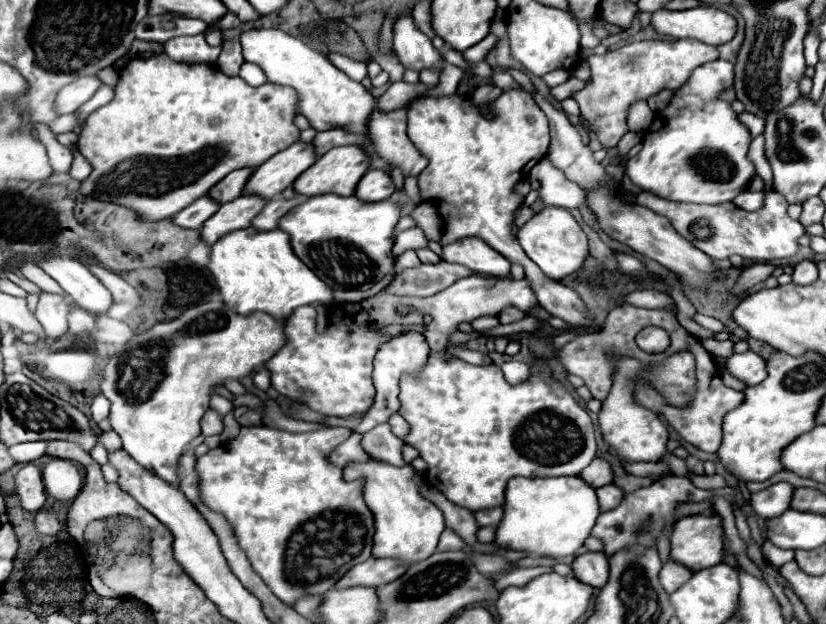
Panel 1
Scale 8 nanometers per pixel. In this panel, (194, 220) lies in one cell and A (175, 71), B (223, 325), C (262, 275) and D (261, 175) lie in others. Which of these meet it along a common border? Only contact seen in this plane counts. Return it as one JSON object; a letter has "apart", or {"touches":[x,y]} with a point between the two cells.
{"A":{"touches":[188,205]},"B":"apart","C":"apart","D":"apart"}

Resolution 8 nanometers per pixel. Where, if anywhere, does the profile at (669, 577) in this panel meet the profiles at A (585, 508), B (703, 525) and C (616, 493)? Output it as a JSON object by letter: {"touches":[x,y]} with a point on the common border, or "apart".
{"A":"apart","B":{"touches":[683,564]},"C":"apart"}

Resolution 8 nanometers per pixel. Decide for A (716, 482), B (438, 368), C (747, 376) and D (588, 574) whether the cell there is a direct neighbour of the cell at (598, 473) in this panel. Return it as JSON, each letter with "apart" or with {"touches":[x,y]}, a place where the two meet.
{"A":"apart","B":{"touches":[587,465]},"C":"apart","D":"apart"}

